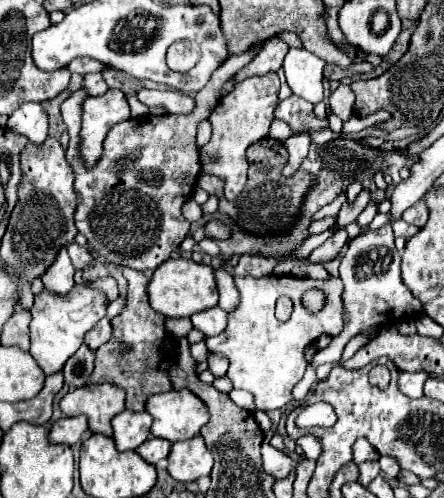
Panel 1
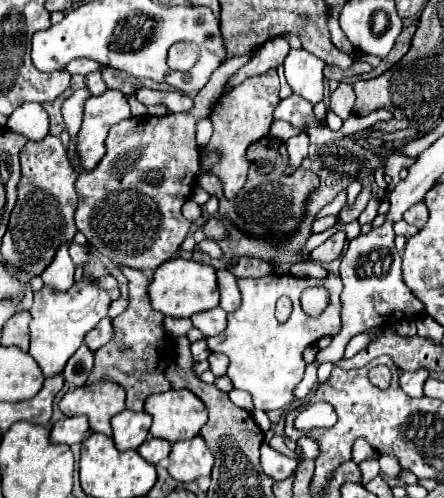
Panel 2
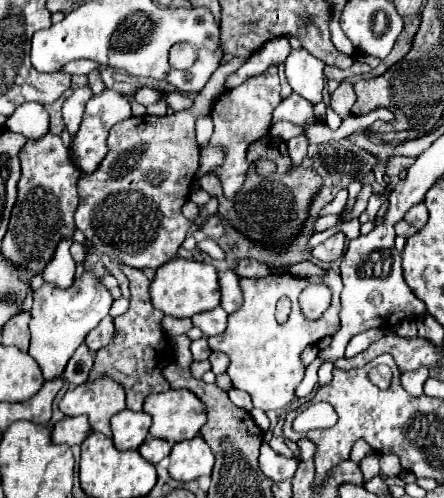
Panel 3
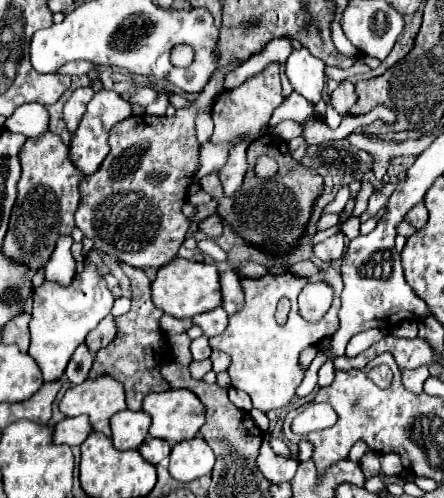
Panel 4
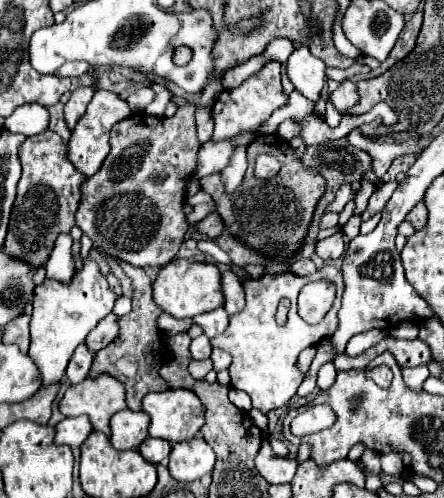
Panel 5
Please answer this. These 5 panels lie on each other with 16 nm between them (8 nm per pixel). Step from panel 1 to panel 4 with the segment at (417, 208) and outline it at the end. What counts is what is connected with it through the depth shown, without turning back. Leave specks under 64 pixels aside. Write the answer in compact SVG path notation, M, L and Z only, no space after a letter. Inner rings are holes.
M420 202L420 204L416 204L408 214L406 214L406 218L404 218L406 222L410 222L414 228L424 228L424 224L426 224L426 220L428 220L428 210L426 210L426 206Z

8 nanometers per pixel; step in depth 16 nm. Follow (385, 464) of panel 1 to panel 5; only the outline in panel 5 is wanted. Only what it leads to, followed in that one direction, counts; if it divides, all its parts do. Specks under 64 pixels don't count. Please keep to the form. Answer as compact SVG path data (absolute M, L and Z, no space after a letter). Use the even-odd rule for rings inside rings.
M396 452L382 454L380 460L382 460L382 472L384 474L390 474L390 476L402 476L404 474L402 460L400 460L400 456L396 456Z

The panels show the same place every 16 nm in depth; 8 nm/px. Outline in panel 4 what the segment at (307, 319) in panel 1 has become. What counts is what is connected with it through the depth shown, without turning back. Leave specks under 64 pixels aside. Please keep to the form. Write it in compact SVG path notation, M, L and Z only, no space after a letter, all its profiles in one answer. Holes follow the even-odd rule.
M326 268L322 276L318 274L318 278L324 280L324 284L328 284L330 288L334 288L332 308L324 314L324 318L320 322L308 324L296 308L296 294L300 294L306 284L316 282L316 280L298 278L290 272L284 272L278 276L266 274L258 280L252 280L252 278L240 280L240 286L244 292L244 308L230 316L228 328L220 336L210 338L212 350L214 348L222 350L222 352L230 354L230 358L232 358L232 364L228 368L228 374L232 378L232 386L248 392L254 408L260 408L262 412L290 404L298 384L304 378L304 370L300 364L300 352L306 346L318 344L324 336L332 336L338 328L338 310L340 310L340 292L342 292L340 272L334 268ZM282 296L292 300L292 312L290 312L290 318L284 326L276 324L276 320L274 320L276 304Z

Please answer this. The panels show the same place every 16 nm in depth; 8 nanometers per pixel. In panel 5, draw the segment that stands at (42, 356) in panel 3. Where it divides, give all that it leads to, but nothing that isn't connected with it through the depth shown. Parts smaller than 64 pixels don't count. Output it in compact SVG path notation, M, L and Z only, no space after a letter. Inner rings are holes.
M82 236L82 272L76 272L70 284L60 284L56 280L44 280L34 292L34 310L32 310L32 342L30 342L30 358L36 362L42 384L60 382L66 370L68 360L72 358L74 350L84 342L88 332L96 328L96 324L112 312L116 296L108 288L106 278L100 274L98 264L90 258L90 240Z

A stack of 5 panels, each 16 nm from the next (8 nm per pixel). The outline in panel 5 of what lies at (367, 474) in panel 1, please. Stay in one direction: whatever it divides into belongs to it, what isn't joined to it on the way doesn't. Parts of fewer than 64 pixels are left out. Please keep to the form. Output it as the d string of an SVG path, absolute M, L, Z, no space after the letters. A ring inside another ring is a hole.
M366 450L364 456L362 456L362 464L364 464L364 470L368 474L380 474L380 458L378 458L378 452Z

